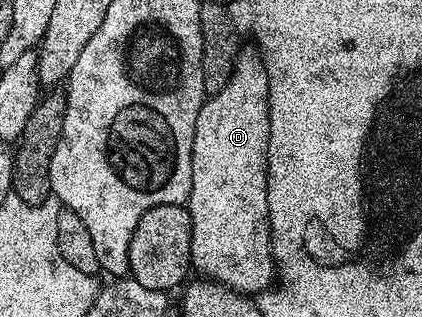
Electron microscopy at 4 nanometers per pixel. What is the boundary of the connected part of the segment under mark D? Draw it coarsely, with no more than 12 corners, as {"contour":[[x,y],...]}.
{"contour":[[242,51],[191,155],[191,265],[242,295],[275,281],[269,80]]}

